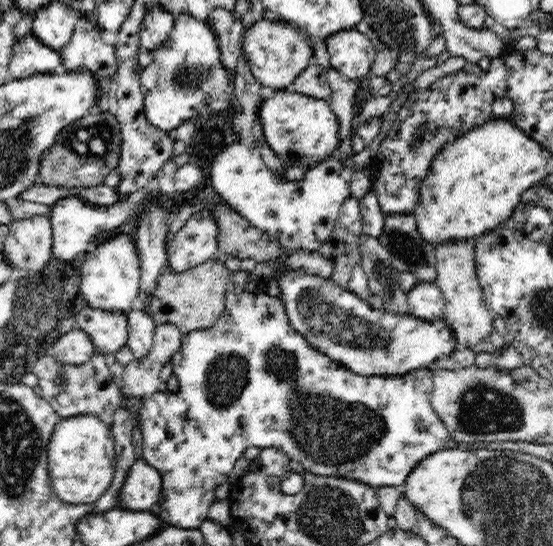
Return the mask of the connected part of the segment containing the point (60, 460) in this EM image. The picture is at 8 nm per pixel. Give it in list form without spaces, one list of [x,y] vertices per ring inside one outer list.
[[[94,415],[61,418],[49,439],[47,464],[54,494],[64,503],[92,504],[112,486],[116,444],[111,427]]]

